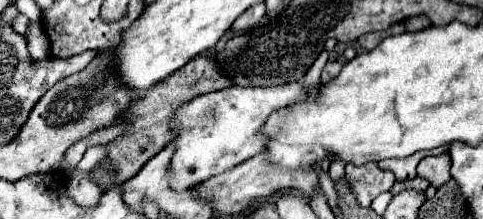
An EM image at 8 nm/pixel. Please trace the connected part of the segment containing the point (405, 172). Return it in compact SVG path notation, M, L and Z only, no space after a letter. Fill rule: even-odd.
M436 147L434 151L418 151L418 153L414 153L414 155L406 157L406 159L384 159L384 161L378 161L378 167L392 171L398 181L408 181L408 179L416 177L416 165L422 161L422 157L442 155L446 151L448 151L448 147Z

